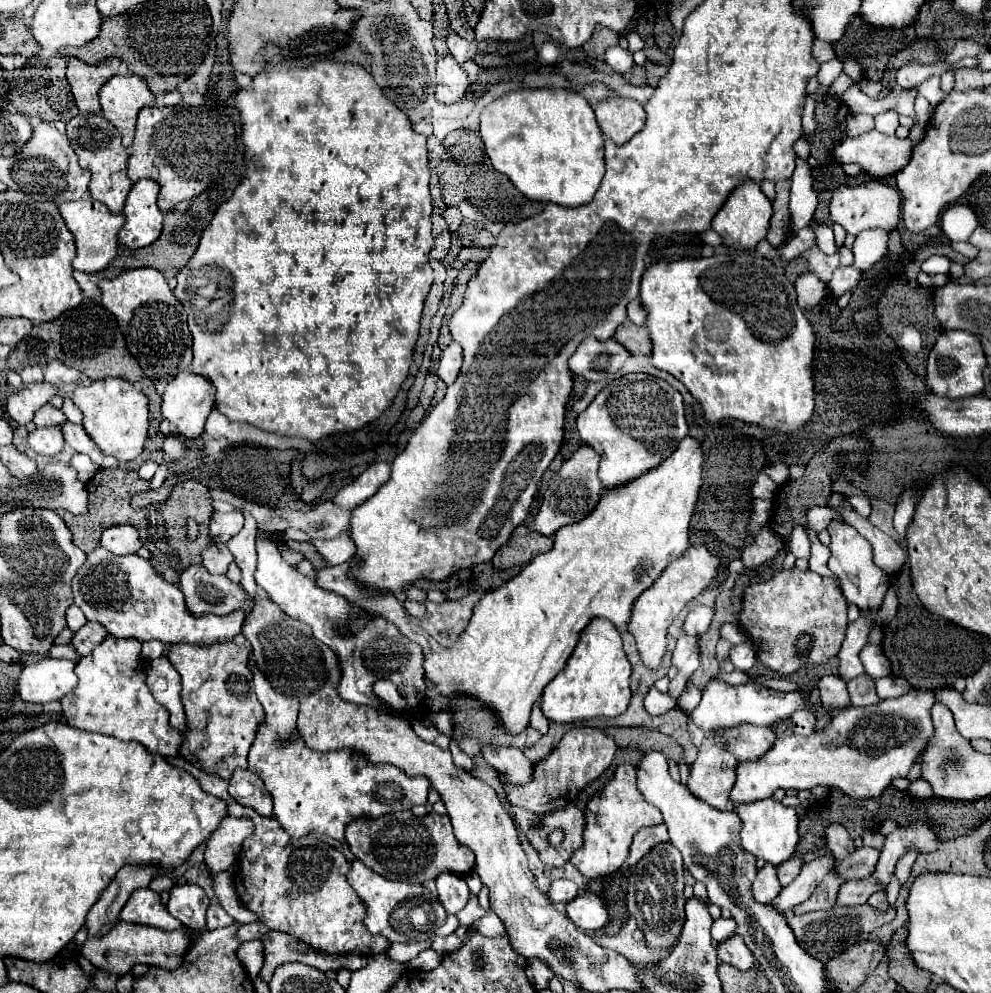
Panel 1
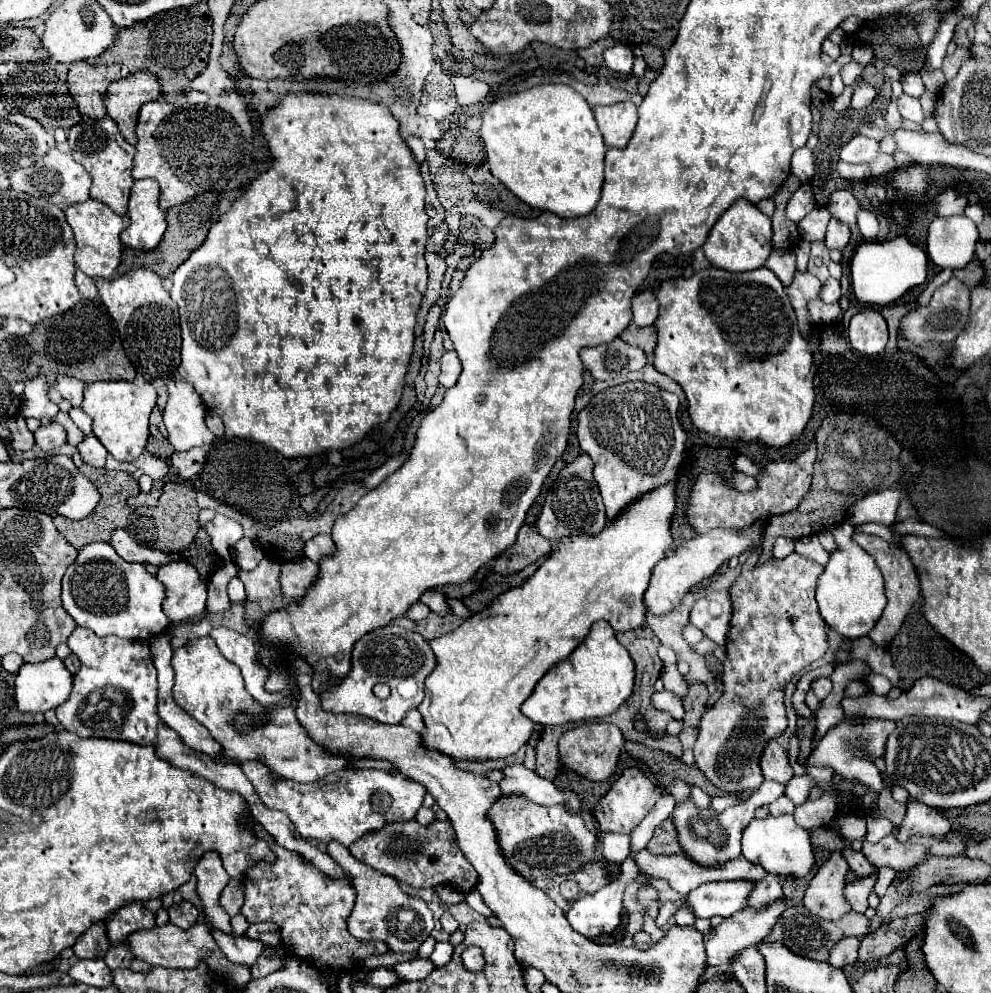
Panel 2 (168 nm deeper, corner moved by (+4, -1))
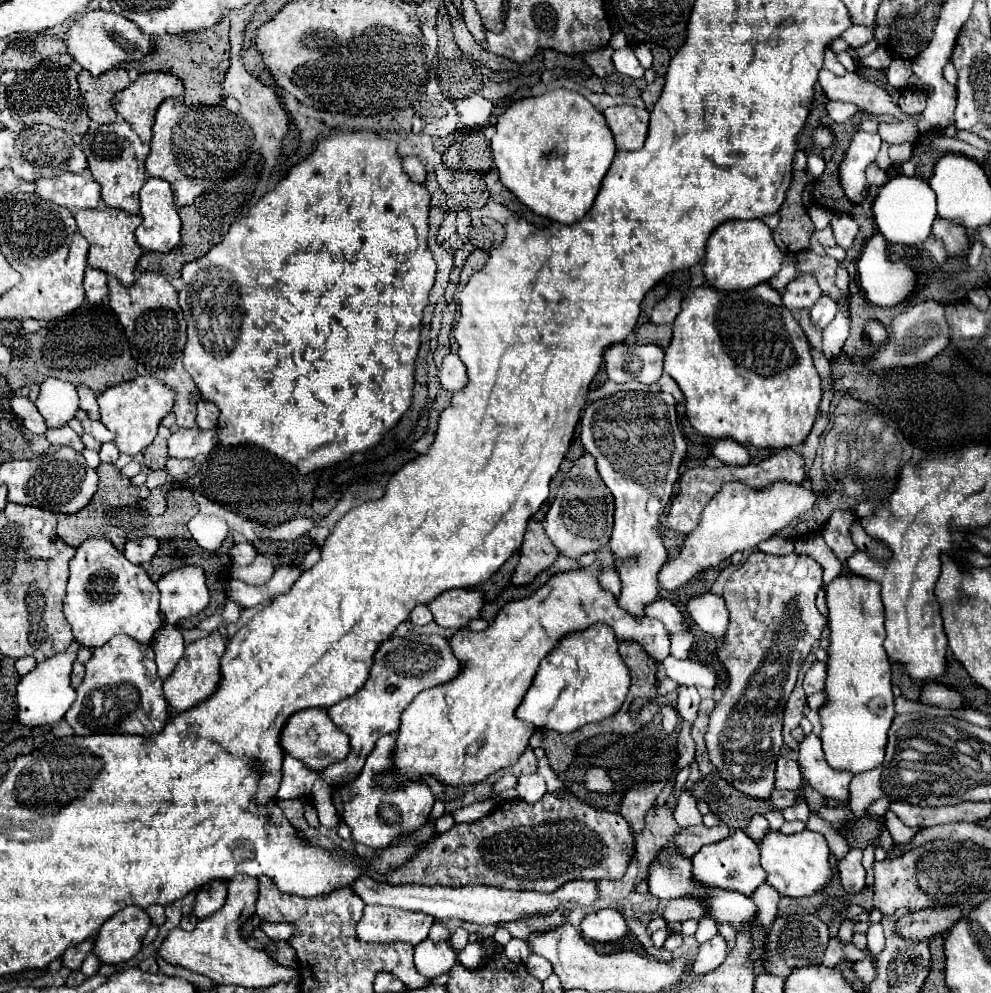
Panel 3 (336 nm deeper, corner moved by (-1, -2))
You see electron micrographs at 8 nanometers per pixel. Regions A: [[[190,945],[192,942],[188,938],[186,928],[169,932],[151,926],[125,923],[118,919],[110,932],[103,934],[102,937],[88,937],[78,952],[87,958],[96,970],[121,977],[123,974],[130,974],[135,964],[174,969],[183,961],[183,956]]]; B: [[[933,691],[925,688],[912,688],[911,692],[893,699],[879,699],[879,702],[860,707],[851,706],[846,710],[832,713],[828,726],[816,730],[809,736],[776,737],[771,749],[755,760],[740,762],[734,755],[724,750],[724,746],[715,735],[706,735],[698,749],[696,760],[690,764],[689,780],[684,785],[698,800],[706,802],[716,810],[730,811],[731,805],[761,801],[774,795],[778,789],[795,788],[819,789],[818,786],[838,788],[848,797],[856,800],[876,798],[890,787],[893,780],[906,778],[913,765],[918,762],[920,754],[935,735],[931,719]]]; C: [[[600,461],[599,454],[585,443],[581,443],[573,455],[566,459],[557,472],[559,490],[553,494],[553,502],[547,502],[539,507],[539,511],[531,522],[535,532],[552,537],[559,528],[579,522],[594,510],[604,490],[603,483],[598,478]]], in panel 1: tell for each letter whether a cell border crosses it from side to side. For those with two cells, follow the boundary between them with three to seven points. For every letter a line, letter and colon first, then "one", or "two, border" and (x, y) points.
A: one
B: two, border (740, 762), (734, 768), (735, 778), (729, 793), (729, 802), (731, 804)
C: one

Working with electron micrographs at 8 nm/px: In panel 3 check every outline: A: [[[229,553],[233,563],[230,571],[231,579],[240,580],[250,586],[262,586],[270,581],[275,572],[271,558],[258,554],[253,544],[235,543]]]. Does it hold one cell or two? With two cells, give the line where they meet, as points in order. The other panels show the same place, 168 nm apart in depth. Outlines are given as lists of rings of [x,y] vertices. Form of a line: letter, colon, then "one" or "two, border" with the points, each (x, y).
A: two, border (258, 554), (247, 565), (233, 565)

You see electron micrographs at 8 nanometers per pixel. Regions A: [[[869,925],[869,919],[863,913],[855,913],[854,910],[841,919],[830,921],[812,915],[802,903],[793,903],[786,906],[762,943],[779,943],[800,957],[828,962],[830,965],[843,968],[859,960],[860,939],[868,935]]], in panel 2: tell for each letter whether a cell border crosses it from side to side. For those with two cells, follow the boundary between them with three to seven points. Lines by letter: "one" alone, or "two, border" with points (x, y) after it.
A: two, border (859, 939), (853, 936), (843, 937), (829, 951), (828, 961)

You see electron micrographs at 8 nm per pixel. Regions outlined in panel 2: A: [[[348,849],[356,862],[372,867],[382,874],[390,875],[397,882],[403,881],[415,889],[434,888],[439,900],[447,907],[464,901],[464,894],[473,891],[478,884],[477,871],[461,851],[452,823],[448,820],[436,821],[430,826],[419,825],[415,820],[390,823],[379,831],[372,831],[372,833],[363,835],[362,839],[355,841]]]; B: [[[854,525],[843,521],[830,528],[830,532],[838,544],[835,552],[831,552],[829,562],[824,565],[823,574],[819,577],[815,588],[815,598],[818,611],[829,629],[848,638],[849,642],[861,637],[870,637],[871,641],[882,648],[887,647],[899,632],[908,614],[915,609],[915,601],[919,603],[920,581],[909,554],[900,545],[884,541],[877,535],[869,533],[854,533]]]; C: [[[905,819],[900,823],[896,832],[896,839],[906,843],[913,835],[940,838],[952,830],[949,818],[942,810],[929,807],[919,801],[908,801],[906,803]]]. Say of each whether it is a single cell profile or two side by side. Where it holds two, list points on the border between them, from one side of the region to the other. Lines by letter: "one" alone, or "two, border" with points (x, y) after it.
A: two, border (435, 889), (441, 884), (446, 884), (463, 894)
B: two, border (854, 533), (852, 538), (870, 556), (880, 570), (885, 593), (884, 608), (868, 635)
C: one

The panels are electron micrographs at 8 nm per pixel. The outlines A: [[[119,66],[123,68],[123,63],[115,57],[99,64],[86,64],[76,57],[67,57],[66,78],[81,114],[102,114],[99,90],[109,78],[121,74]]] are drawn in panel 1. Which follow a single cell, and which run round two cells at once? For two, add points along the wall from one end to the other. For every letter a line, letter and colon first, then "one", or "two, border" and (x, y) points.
A: one

